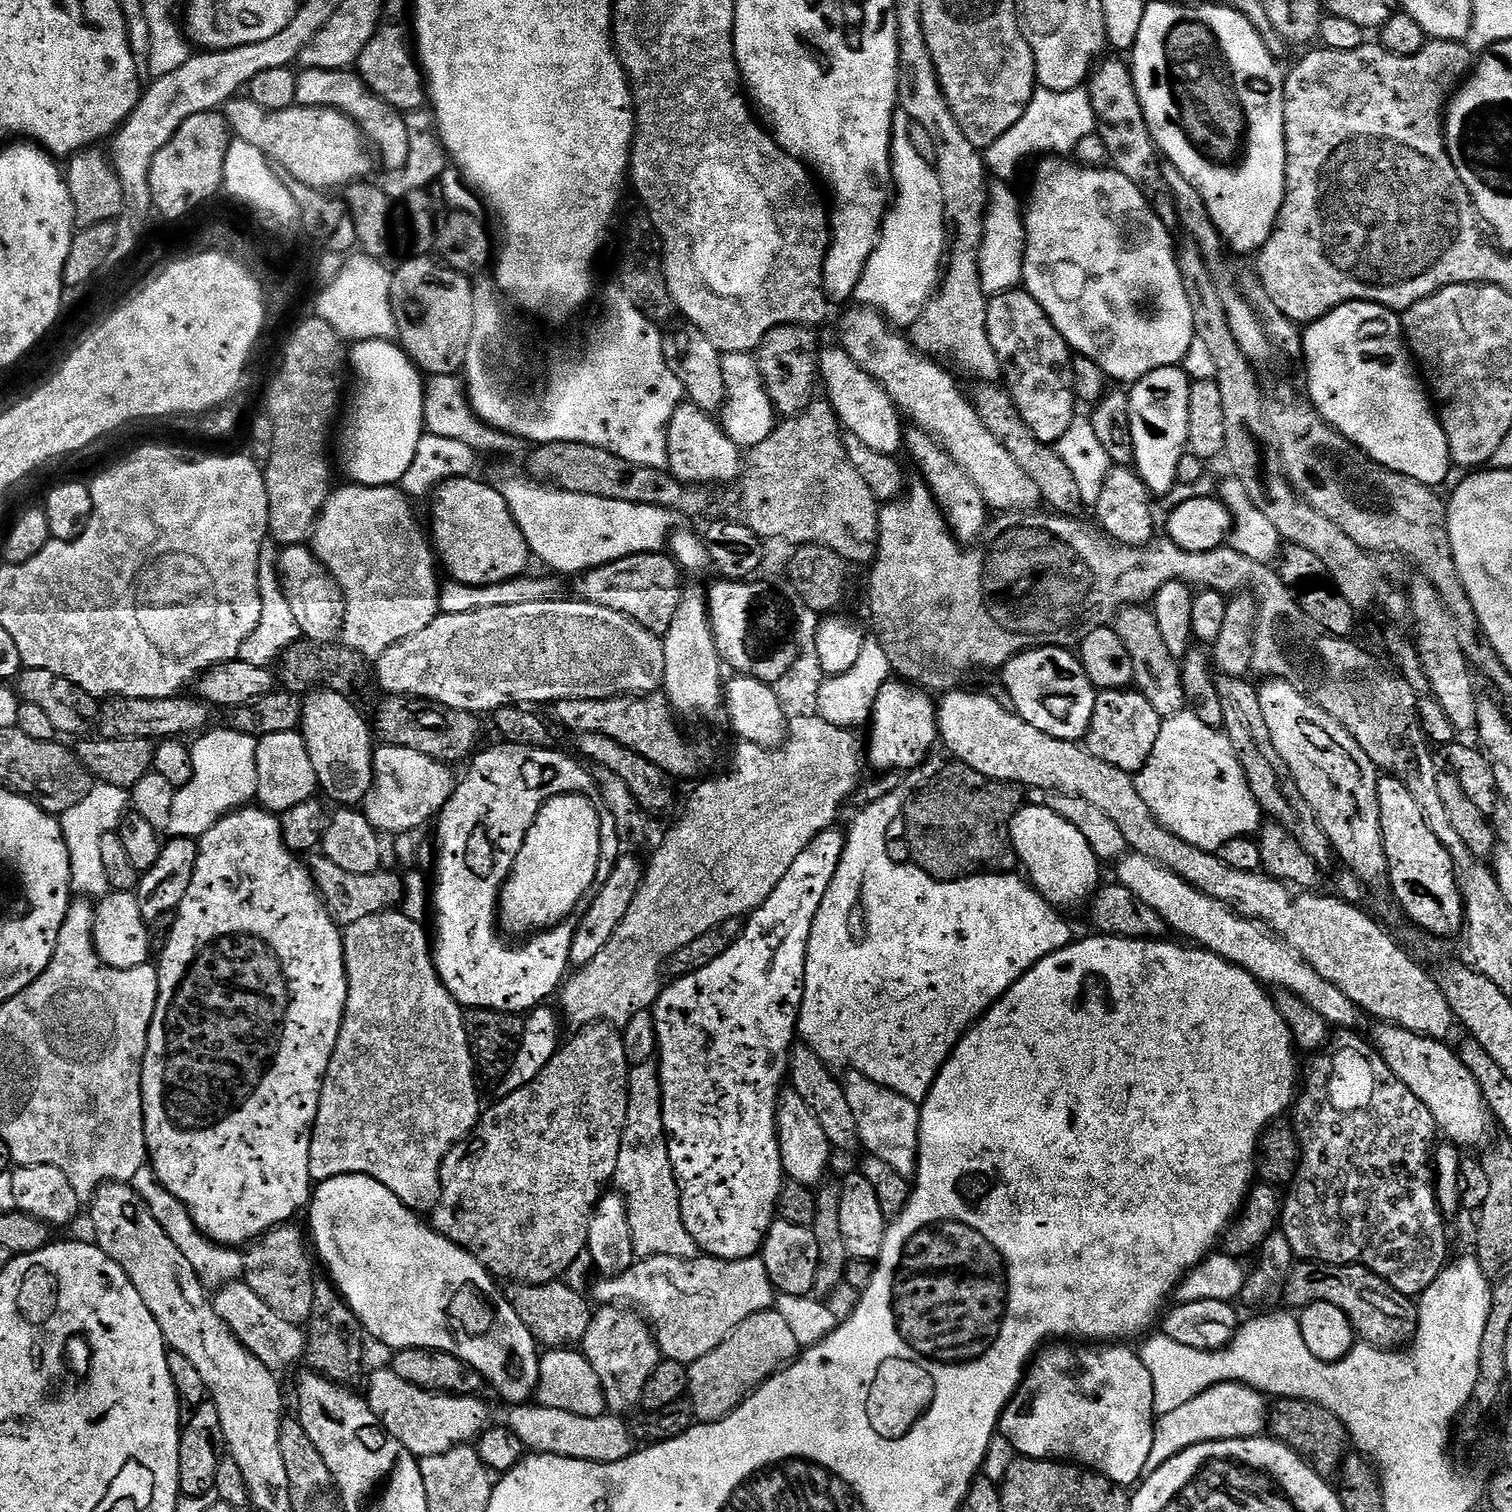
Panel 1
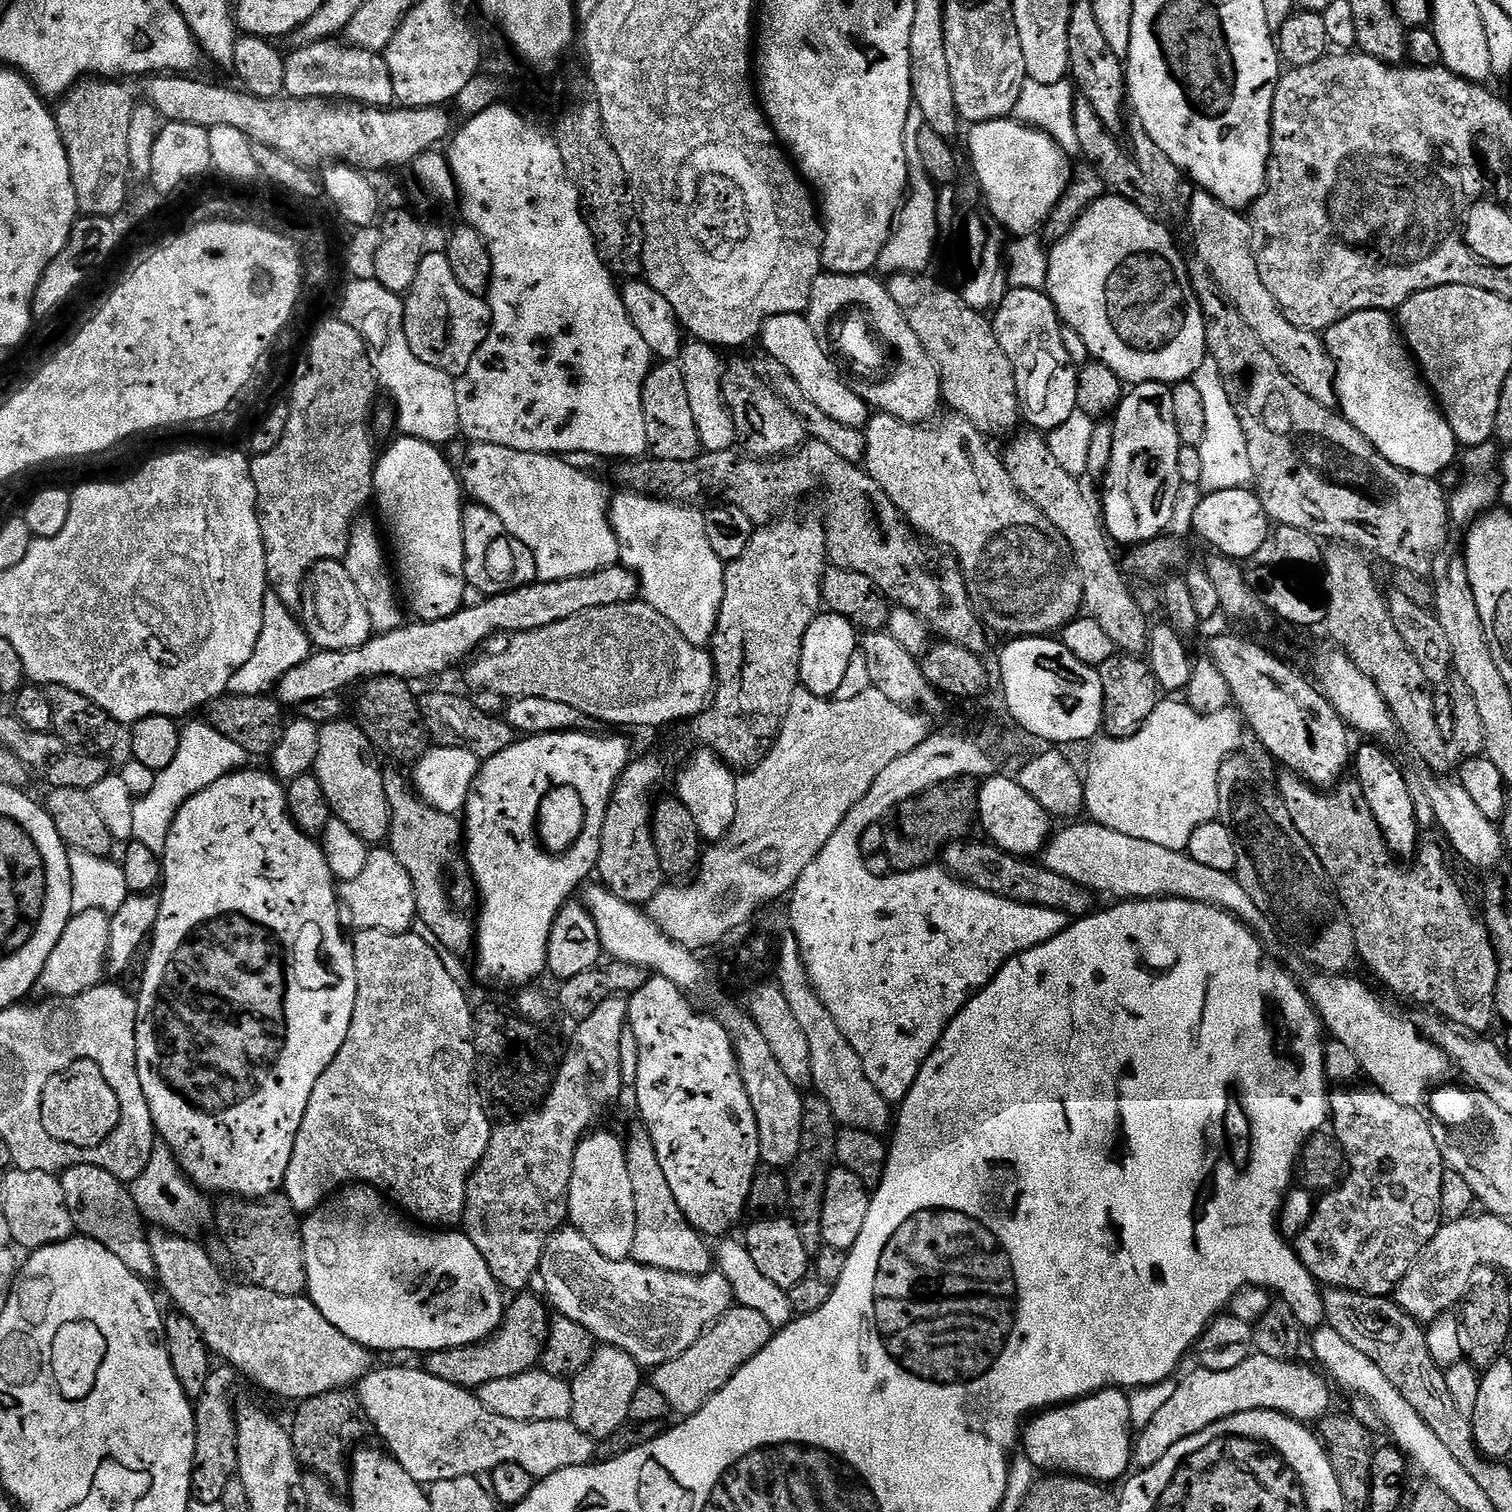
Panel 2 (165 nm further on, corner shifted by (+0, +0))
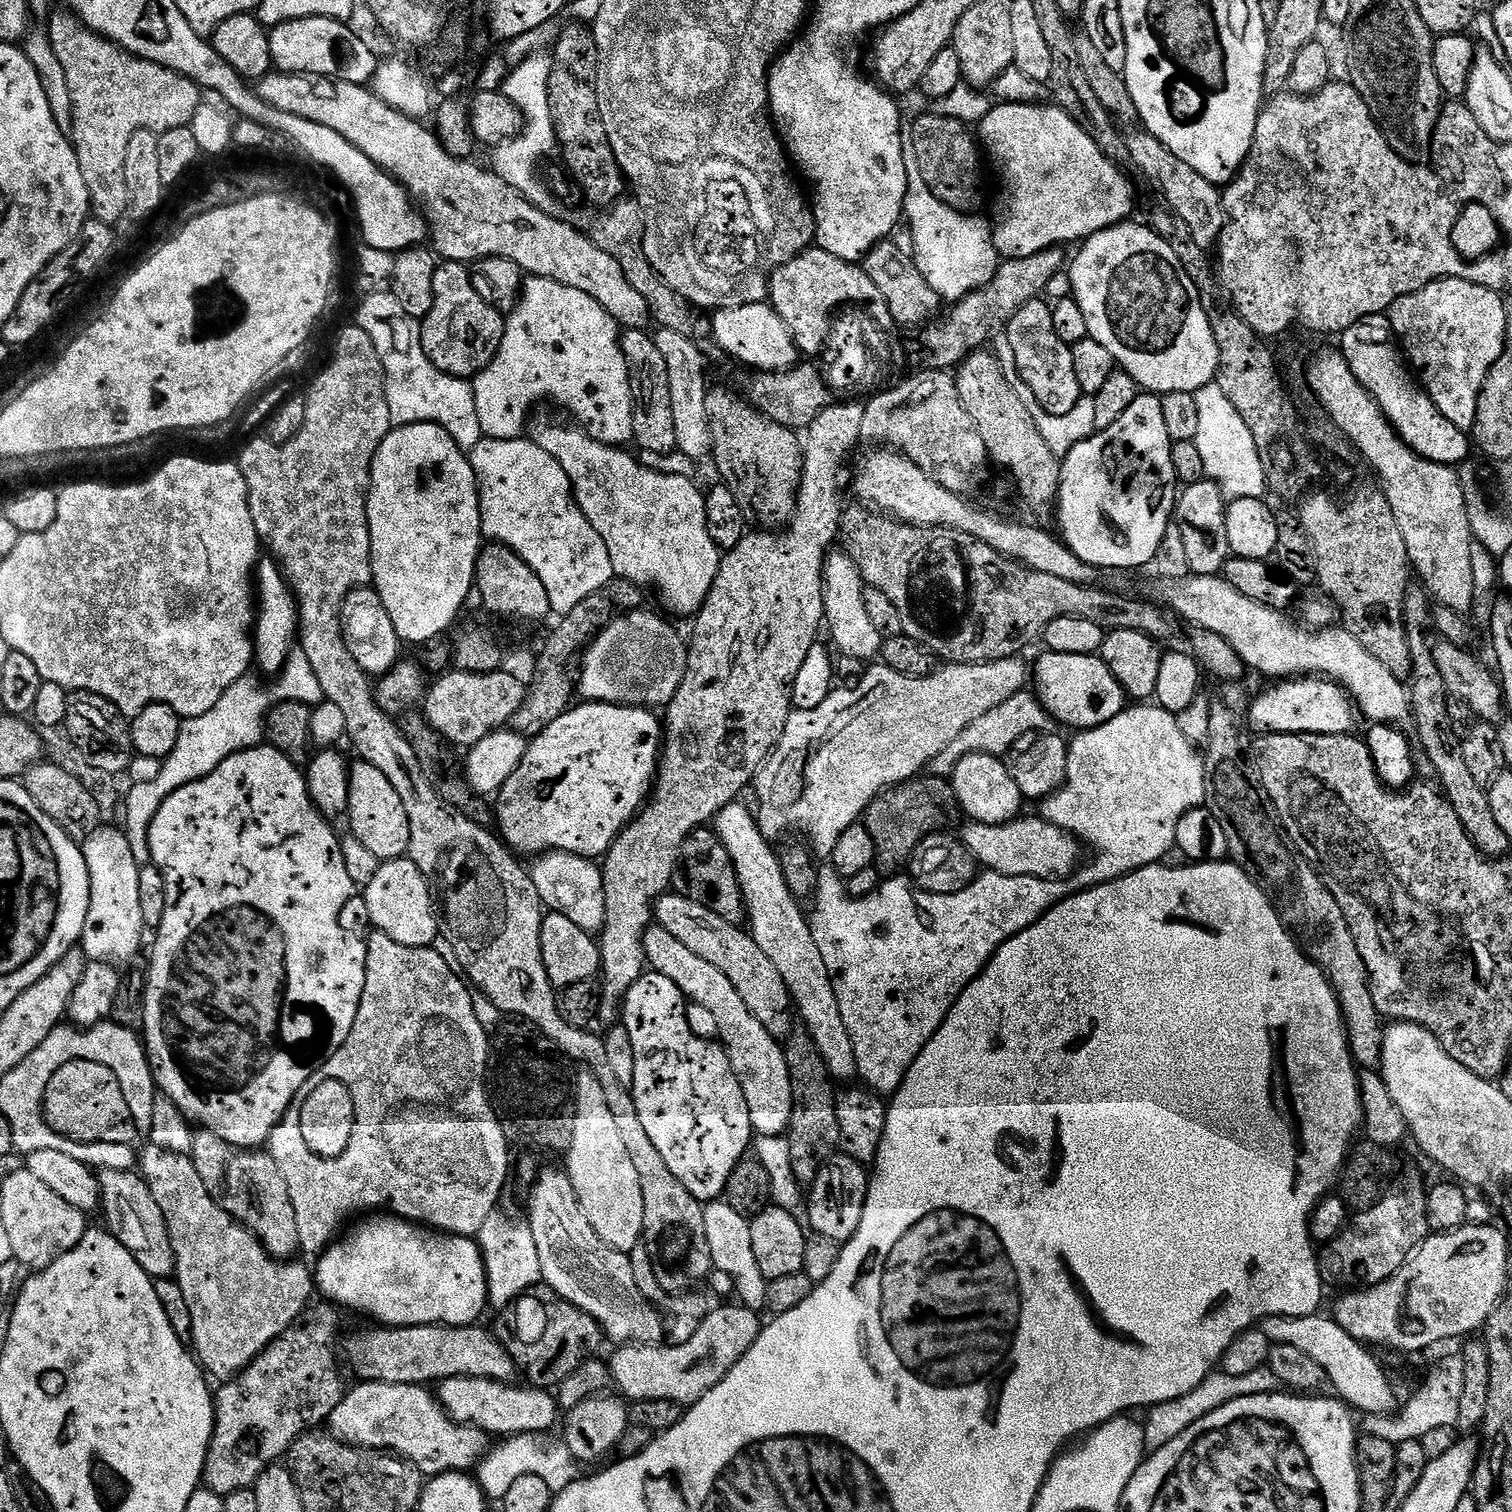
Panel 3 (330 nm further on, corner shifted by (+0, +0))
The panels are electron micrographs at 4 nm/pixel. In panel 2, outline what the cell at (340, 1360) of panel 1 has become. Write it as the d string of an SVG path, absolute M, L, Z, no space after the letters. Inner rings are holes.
M352 1390L326 1392L299 1401L297 1408L300 1409L290 1424L290 1431L301 1469L320 1476L337 1490L343 1489L343 1484L345 1487L350 1480L350 1453L363 1441L360 1439L366 1429L366 1417L359 1395Z

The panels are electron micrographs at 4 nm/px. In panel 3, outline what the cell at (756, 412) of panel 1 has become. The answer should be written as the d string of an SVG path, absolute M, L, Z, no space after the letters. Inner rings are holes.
M660 328L657 333L654 339L659 353L666 360L666 374L670 374L670 407L674 410L674 431L678 437L676 452L692 460L707 461L712 454L712 435L706 414L710 381L704 377L705 353L697 341L686 338L686 334L678 334L678 330Z

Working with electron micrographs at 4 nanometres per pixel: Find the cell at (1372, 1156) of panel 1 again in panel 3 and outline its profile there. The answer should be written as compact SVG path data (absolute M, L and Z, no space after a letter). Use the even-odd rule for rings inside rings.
M1408 1176L1398 1184L1385 1191L1384 1197L1373 1208L1356 1212L1348 1229L1334 1238L1334 1242L1319 1249L1320 1277L1325 1285L1344 1288L1340 1290L1360 1290L1365 1286L1381 1284L1389 1280L1403 1264L1407 1264L1412 1253L1428 1239L1426 1184L1416 1176Z

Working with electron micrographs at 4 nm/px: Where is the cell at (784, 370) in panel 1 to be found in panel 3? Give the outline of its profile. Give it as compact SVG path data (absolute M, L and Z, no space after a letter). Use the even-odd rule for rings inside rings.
M716 386L708 389L706 414L712 435L711 459L716 460L723 484L751 515L752 512L756 515L760 523L757 525L776 530L791 524L796 513L804 468L802 440L793 429L774 422L743 395L740 396Z

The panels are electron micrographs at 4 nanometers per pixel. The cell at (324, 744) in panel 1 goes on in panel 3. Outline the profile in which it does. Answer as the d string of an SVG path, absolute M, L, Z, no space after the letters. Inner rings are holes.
M357 759L349 767L348 777L350 778L350 806L346 823L352 827L349 828L351 836L358 838L358 842L362 842L362 846L367 846L374 853L374 858L382 862L407 857L413 847L411 844L414 829L410 826L410 818L406 818L406 806L402 806L402 798L398 798L398 790L390 786L390 778L386 778L386 774L378 770L378 766L370 766L370 762L361 759Z

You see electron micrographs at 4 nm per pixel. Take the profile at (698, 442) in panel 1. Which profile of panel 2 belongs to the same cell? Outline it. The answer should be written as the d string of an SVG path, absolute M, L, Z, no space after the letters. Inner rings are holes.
M660 362L648 371L648 377L642 390L642 414L646 418L646 438L648 452L657 460L677 460L686 462L701 455L698 426L694 426L694 413L690 407L690 398L686 394L686 378L682 378L679 363Z

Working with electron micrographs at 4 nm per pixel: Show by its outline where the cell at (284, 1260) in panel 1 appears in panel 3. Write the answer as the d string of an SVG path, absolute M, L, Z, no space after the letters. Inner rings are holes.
M200 1130L192 1137L190 1155L210 1198L251 1230L274 1259L288 1262L300 1252L298 1217L294 1215L294 1202L290 1202L290 1186L286 1186L278 1162L267 1151L236 1148L214 1133Z

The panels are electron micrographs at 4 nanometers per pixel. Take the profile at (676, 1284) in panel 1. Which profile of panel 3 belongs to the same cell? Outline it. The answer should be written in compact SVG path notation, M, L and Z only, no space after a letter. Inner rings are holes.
M548 1168L541 1171L534 1181L536 1189L532 1192L532 1201L528 1204L526 1219L534 1234L534 1246L538 1246L538 1262L543 1283L555 1290L566 1302L570 1302L580 1311L590 1314L600 1323L605 1337L613 1340L616 1346L656 1346L666 1336L666 1322L660 1310L644 1299L638 1282L634 1282L634 1270L630 1266L629 1253L610 1247L587 1222L580 1204L576 1200L574 1186L567 1171Z

